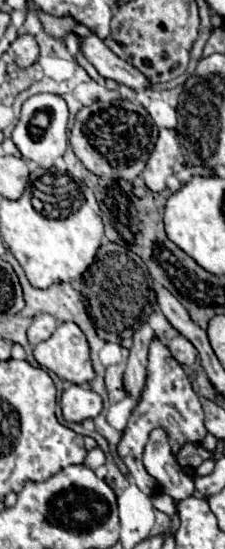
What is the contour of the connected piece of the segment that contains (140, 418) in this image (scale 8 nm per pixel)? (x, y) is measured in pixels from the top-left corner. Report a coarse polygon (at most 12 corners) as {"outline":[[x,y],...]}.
{"outline":[[160,337],[118,455],[148,497],[142,467],[150,431],[166,429],[172,453],[206,437],[200,397]]}

